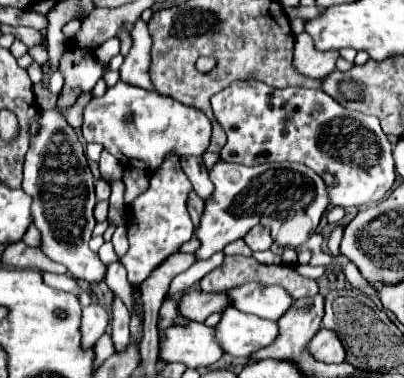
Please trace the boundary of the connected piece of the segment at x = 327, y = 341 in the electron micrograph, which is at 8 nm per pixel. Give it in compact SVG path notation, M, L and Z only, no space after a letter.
M328 328L318 330L318 334L312 338L308 348L314 354L314 358L320 362L342 362L346 358L340 338L336 336L334 330Z

